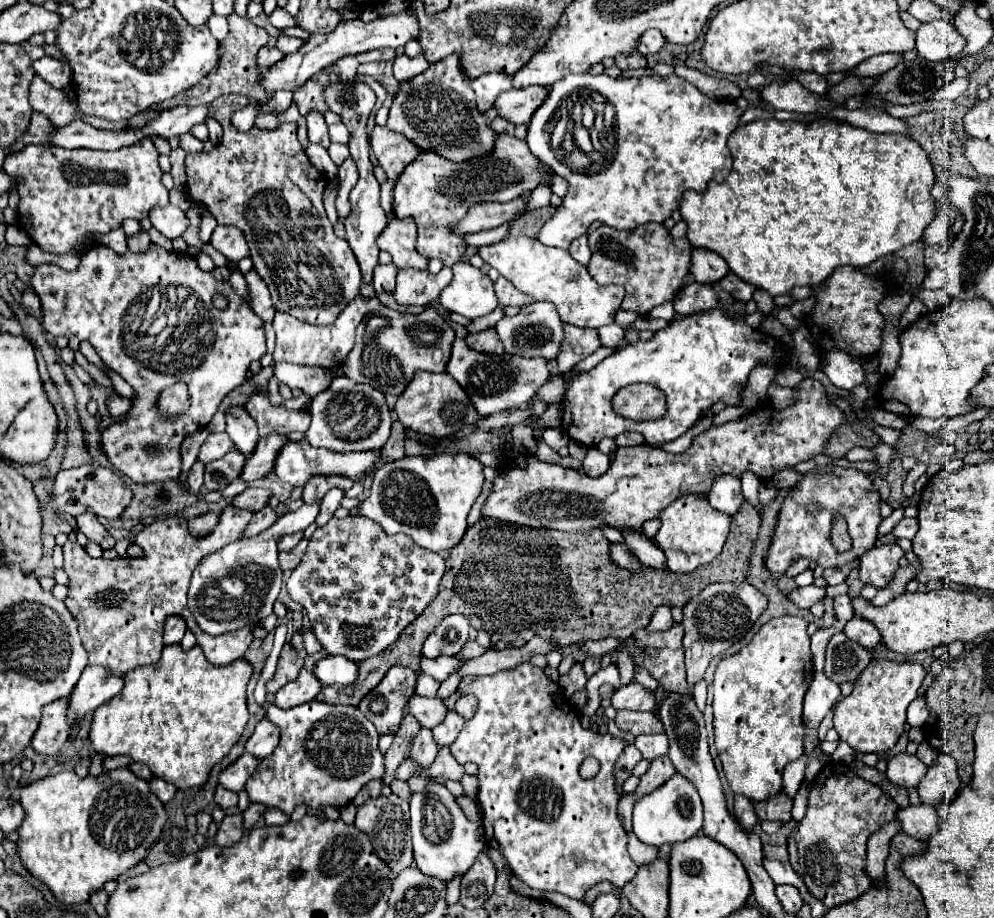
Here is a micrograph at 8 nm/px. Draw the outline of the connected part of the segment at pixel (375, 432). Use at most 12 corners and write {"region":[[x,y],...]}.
{"region":[[335,377],[311,401],[307,441],[337,453],[381,449],[385,395]]}

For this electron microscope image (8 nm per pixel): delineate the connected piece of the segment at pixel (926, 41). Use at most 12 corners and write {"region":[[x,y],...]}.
{"region":[[947,21],[917,29],[917,51],[927,61],[947,61],[967,41]]}

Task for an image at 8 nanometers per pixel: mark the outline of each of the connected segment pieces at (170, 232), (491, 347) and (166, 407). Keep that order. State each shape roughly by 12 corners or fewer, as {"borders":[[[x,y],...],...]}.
{"borders":[[[173,205],[149,213],[153,227],[169,241],[189,227],[185,211]],[[495,329],[467,335],[475,351],[503,353]],[[183,383],[161,391],[157,407],[167,417],[189,409]]]}

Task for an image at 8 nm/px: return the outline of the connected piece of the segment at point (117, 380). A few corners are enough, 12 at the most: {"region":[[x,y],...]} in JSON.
{"region":[[107,369],[115,391],[131,399],[135,391],[111,369]]}

